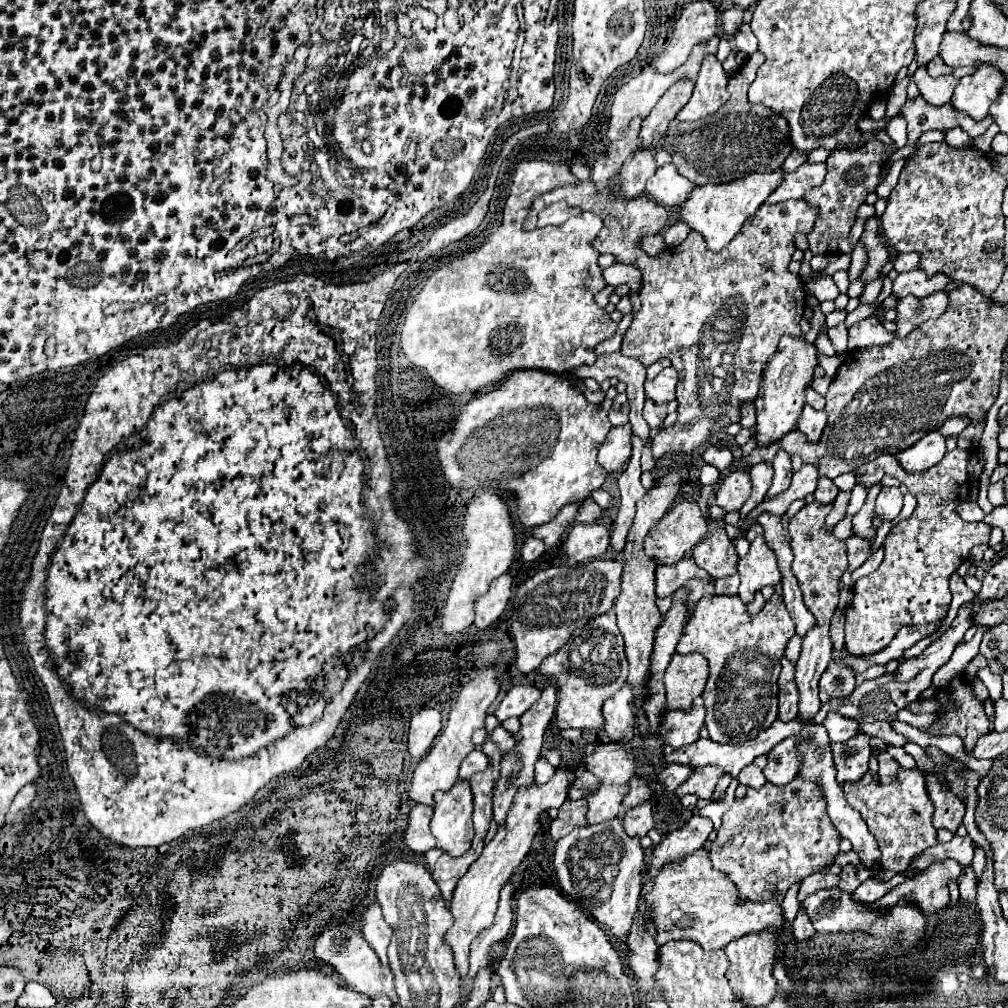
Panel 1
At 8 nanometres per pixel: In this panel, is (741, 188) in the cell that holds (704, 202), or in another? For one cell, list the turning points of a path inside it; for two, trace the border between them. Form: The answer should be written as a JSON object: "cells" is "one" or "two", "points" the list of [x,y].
{"cells":"one","points":[[707,197]]}

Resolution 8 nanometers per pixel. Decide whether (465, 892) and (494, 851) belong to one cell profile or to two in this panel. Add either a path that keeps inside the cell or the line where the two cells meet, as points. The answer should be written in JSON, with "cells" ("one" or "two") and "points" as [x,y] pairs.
{"cells":"one","points":[[484,870]]}

